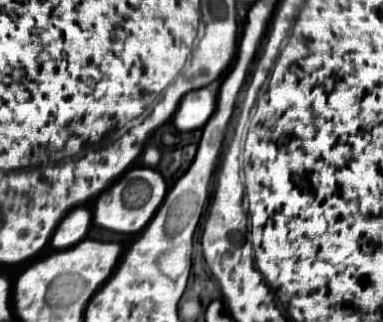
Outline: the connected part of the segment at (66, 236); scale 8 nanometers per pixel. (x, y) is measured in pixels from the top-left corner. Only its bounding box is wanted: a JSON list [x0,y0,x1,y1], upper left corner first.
[50,207,90,249]

